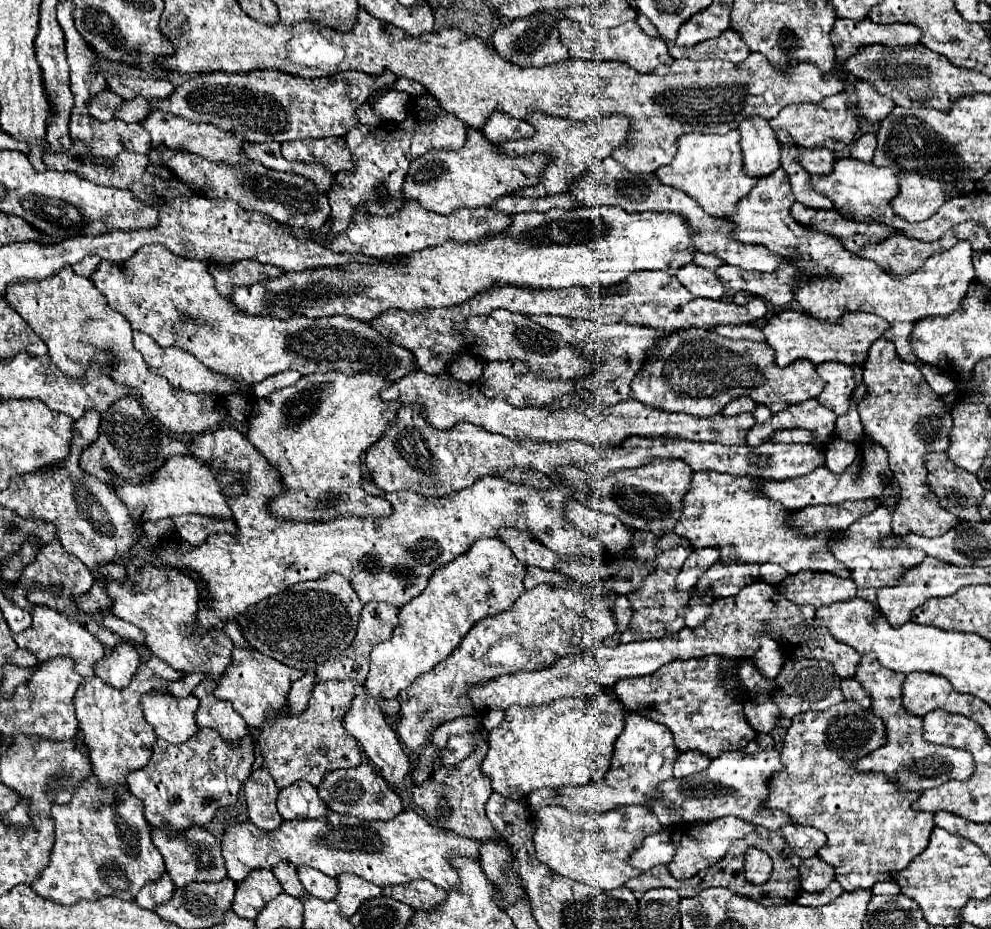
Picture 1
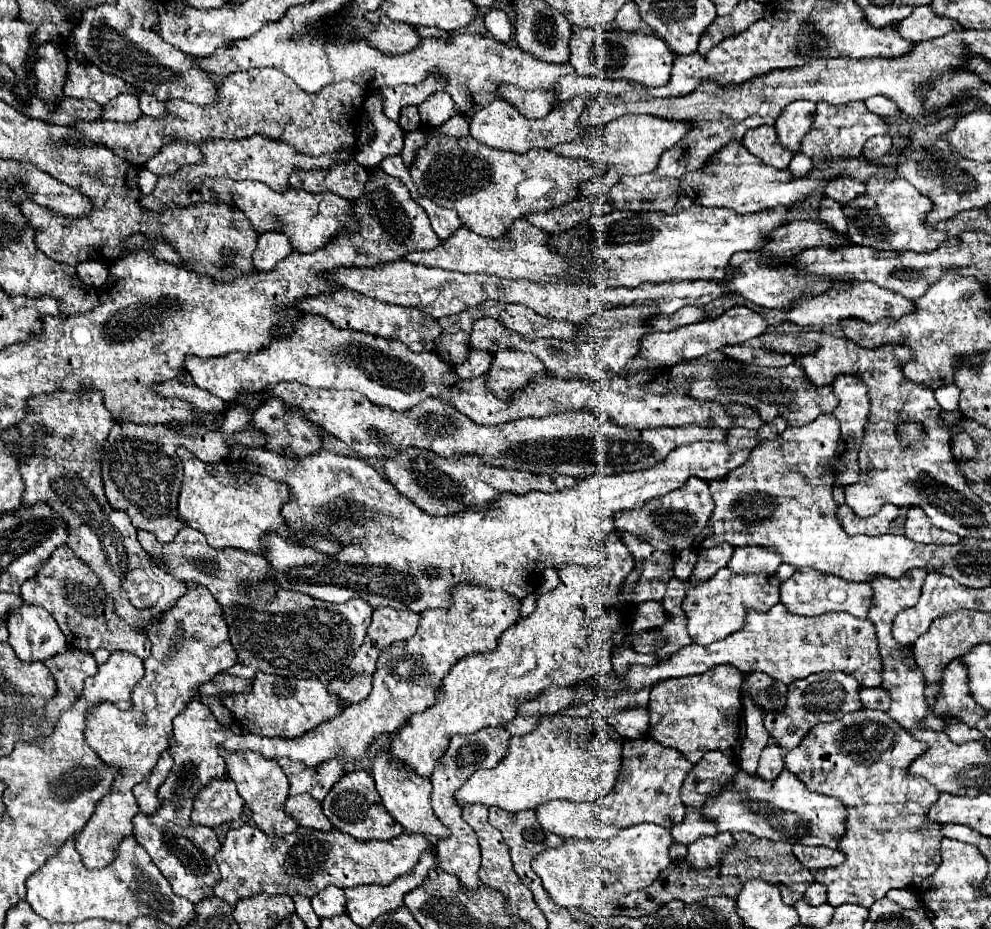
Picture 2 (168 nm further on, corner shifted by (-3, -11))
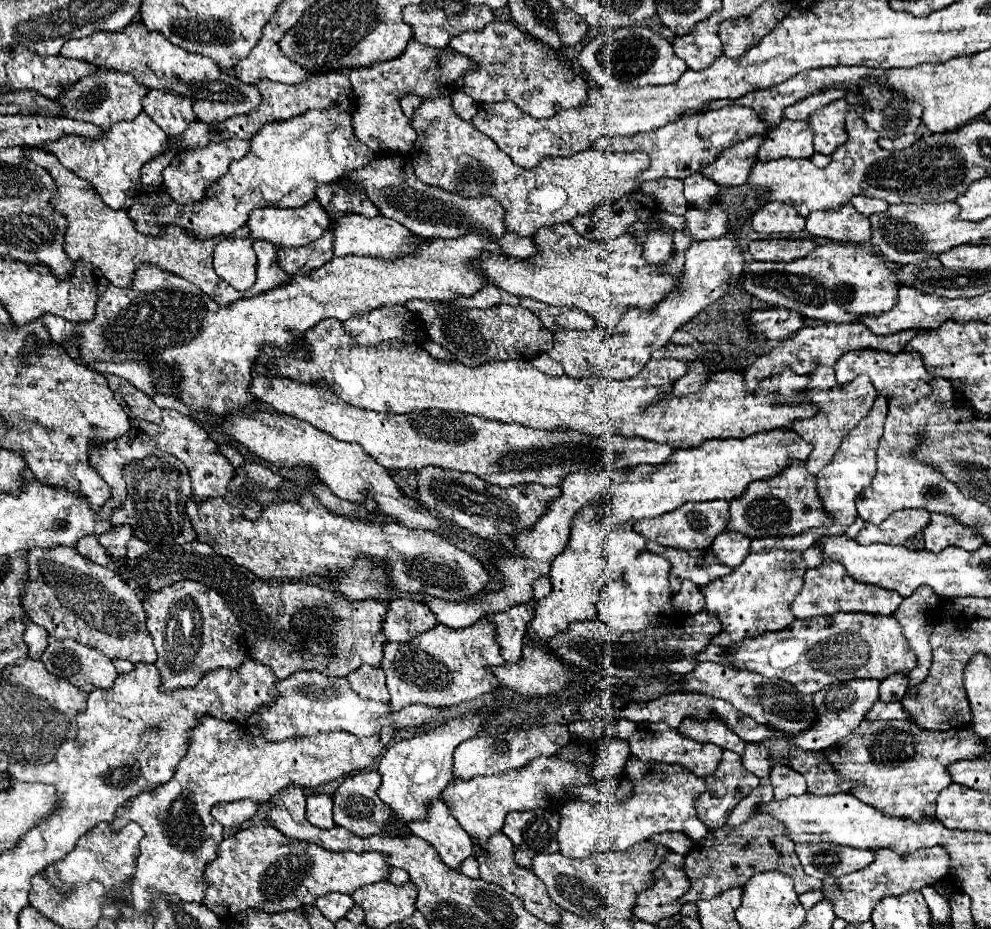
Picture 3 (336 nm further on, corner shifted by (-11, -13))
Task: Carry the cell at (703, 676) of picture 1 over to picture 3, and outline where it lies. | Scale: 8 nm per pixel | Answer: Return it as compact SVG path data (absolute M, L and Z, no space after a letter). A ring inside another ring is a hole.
M686 718L680 728L678 728L686 738L698 740L698 742L712 742L716 746L720 746L722 750L732 750L736 754L744 754L744 740L740 736L736 736L726 724L722 724L720 720L692 720Z

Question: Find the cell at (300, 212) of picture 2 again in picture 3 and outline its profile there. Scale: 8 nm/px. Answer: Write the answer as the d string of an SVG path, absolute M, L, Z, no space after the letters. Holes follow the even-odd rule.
M346 214L334 224L334 254L336 256L360 254L360 256L372 256L380 260L396 260L402 256L412 256L420 242L424 242L420 236L412 234L402 224L384 216L366 218L360 214Z

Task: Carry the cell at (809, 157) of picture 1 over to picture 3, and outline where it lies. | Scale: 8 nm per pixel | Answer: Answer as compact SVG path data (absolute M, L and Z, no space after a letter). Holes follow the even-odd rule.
M854 196L850 202L860 214L864 214L866 218L872 214L878 214L882 210L888 210L888 202L880 202L876 198L868 198L868 196Z

